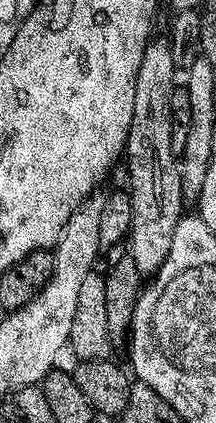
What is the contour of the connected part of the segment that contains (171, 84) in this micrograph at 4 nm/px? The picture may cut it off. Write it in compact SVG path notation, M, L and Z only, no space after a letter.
M152 37L141 56L141 68L137 68L137 88L133 92L133 124L129 124L125 151L126 185L133 208L129 256L143 276L153 276L161 264L165 264L165 256L169 256L169 247L173 245L173 232L177 232L177 224L185 216L179 158L173 148L173 96L177 89L174 58L170 37Z

